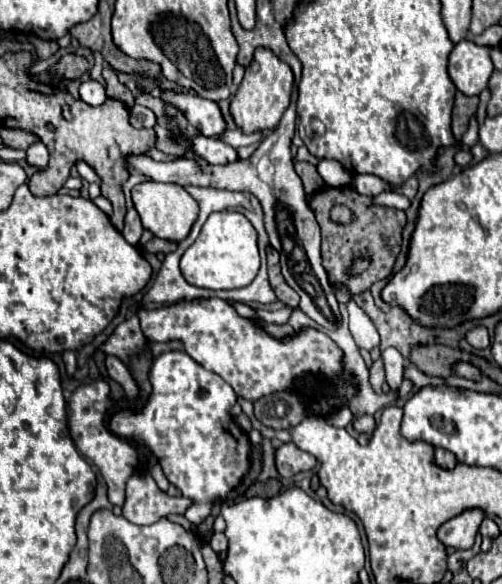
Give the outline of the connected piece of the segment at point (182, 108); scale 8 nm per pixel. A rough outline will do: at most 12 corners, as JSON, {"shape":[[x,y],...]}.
{"shape":[[162,90],[164,104],[182,112],[204,136],[226,130],[222,112],[198,94]]}

